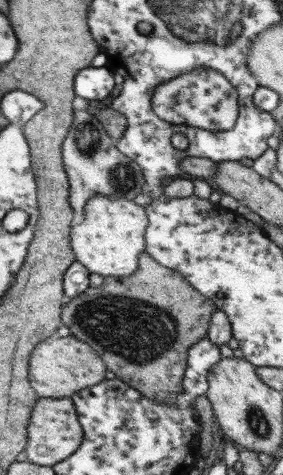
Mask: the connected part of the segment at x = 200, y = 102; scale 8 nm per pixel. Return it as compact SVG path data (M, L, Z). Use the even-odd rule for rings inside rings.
M202 66L161 83L154 89L150 104L154 115L166 123L206 131L232 129L238 115L236 91L232 84L219 71Z

